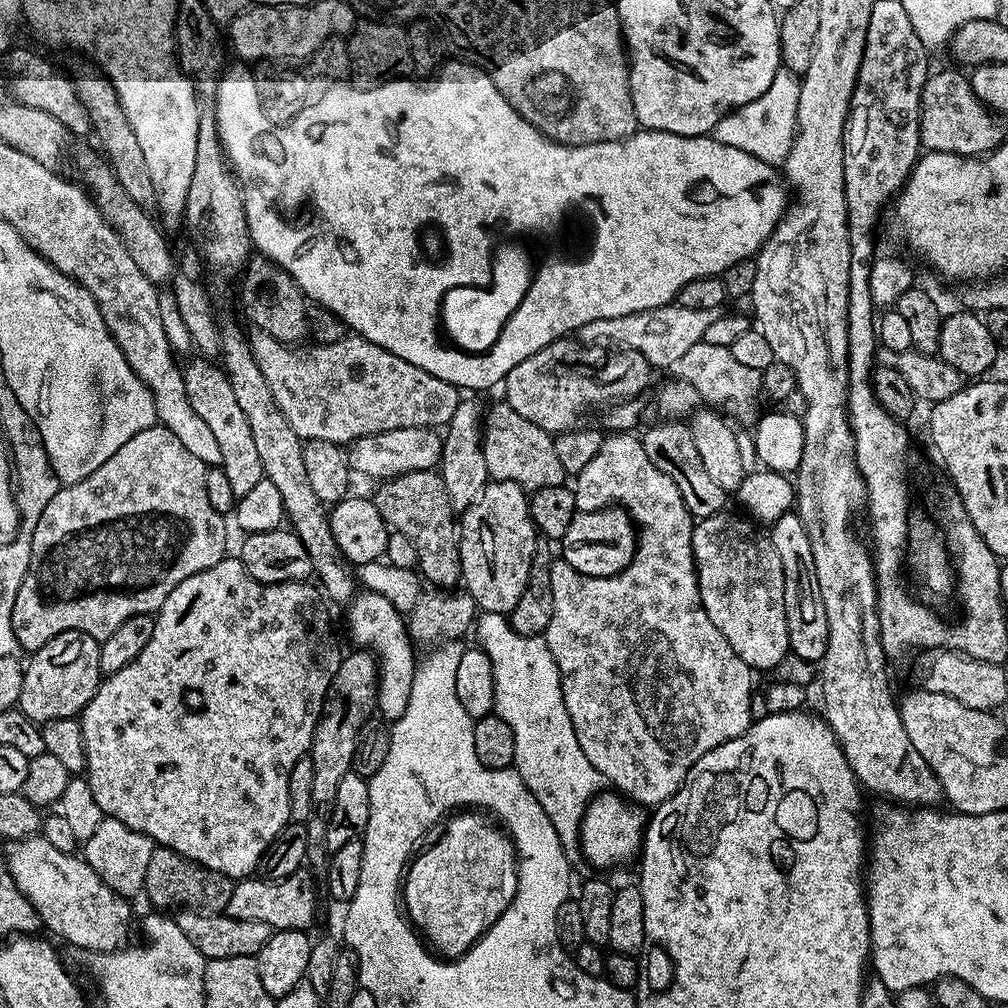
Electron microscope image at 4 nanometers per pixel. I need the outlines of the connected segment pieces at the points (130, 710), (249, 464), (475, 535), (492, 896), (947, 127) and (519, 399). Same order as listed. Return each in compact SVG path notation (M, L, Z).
M225 558L214 566L210 566L210 570L202 570L198 574L186 578L186 582L178 582L178 586L174 586L174 590L170 590L170 598L166 598L166 602L161 606L159 612L155 613L154 638L150 638L150 642L146 642L142 654L138 654L138 658L134 658L134 662L130 662L130 666L122 666L122 670L101 679L94 698L90 698L90 702L78 717L82 726L82 742L86 746L86 779L90 782L90 786L94 790L94 798L97 799L98 806L102 806L105 817L130 826L130 830L138 830L142 834L146 834L152 840L153 845L174 850L178 854L198 862L203 868L209 868L233 878L251 877L259 869L260 860L270 846L270 842L274 842L276 835L290 823L290 770L294 770L294 766L301 758L309 755L314 730L318 726L318 718L322 714L324 700L328 697L330 682L334 682L334 674L338 674L338 666L342 659L342 651L340 652L339 646L336 645L336 636L332 633L331 622L328 621L328 612L324 609L325 601L322 599L321 593L315 587L312 589L310 585L311 583L308 582L263 584L248 573L241 560Z
M208 358L195 359L184 368L186 394L190 398L190 406L194 406L194 414L198 414L198 418L210 426L214 439L218 441L218 446L222 449L220 467L229 479L236 498L240 499L264 475L258 450L254 447L254 437L250 434L250 422L246 422L246 414L242 414L242 409L234 399L234 390L230 390L230 382L223 367Z
M492 480L484 487L484 493L470 507L463 509L459 517L460 575L463 587L475 600L477 609L507 614L514 610L514 606L518 606L518 598L522 598L522 590L528 585L538 539L532 516L528 513L528 502L525 489L519 488L514 482Z
M476 812L453 815L435 844L411 861L402 884L402 898L411 923L448 960L459 959L468 952L484 934L489 920L497 920L517 892L519 865L515 845L499 827L494 828L480 816L483 815Z
M960 72L929 75L920 109L920 143L930 152L953 152L959 156L983 156L1005 143L1005 121L974 94L972 81Z
M568 338L555 340L550 346L538 350L538 354L530 354L530 358L526 358L526 362L518 362L518 366L514 366L514 370L510 370L510 374L502 381L503 399L508 405L514 410L518 410L518 414L522 414L522 418L534 422L534 426L542 426L542 430L553 434L576 428L583 421L580 419L591 408L601 407L600 409L603 409L605 406L615 405L625 398L639 397L641 395L639 392L647 390L648 383L651 382L652 375L654 375L652 364L646 362L646 358L642 358L642 354L627 350L613 351L616 353L597 372L583 372L576 365L577 345L575 343L572 345L572 342Z

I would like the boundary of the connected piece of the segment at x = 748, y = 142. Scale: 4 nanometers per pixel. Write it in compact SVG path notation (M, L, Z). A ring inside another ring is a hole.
M780 67L774 74L774 82L754 102L746 102L734 112L728 112L717 122L714 135L718 142L734 146L737 150L746 150L754 158L773 166L783 165L790 154L790 146L796 137L796 119L798 118L798 94L801 77L795 72Z

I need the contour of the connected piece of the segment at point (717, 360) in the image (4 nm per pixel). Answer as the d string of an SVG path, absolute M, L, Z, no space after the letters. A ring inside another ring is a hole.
M701 340L699 344L690 346L686 354L682 354L678 371L680 371L678 372L679 379L690 382L690 386L698 390L700 399L705 405L716 410L723 410L733 421L741 420L744 424L751 425L757 419L756 399L761 399L762 396L761 373L740 365L730 355L728 348L710 346L710 342Z

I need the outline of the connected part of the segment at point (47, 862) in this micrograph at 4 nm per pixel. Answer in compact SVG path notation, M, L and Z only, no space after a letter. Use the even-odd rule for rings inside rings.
M37 834L28 840L13 840L7 845L8 869L22 894L34 906L34 910L40 916L41 925L49 928L56 936L61 936L68 944L76 948L85 948L85 953L113 952L116 948L123 948L129 943L128 931L131 930L132 908L127 899L118 895L93 868L79 855L63 853L57 847L44 839L43 835Z

